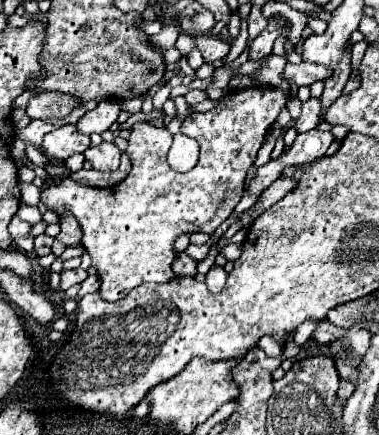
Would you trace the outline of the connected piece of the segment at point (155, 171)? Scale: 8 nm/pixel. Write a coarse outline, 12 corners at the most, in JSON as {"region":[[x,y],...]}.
{"region":[[242,89],[180,133],[134,123],[114,187],[42,189],[120,301],[174,277],[182,231],[214,233],[244,195],[282,89]]}

